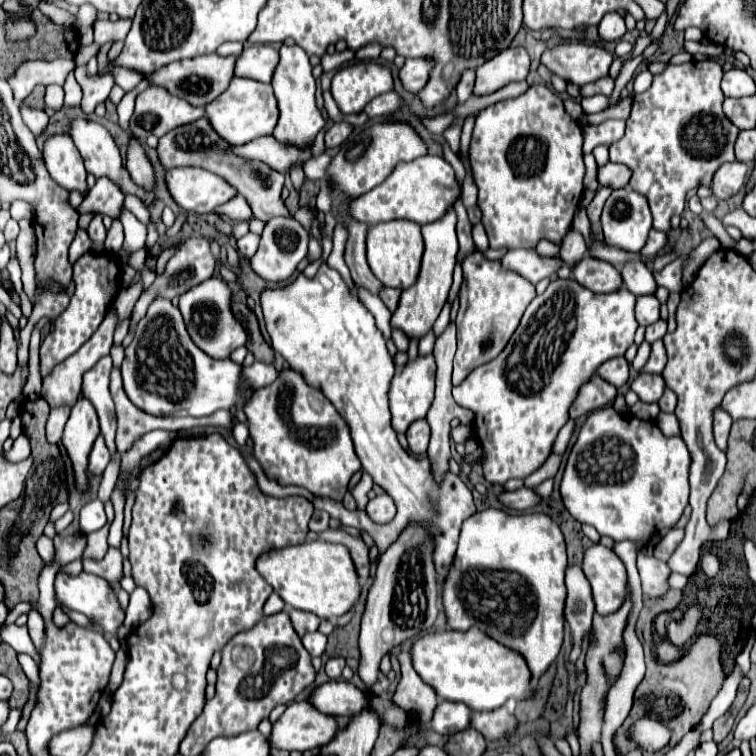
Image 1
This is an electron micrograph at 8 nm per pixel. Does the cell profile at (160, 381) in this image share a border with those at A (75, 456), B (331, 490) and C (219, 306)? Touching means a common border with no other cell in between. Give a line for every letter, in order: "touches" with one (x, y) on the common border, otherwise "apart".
A: apart
B: touches (249, 399)
C: touches (192, 339)

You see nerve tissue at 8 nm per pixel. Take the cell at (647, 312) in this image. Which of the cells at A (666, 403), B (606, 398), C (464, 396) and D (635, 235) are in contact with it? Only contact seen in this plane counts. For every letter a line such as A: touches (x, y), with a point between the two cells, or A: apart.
A: apart
B: apart
C: touches (634, 312)
D: apart

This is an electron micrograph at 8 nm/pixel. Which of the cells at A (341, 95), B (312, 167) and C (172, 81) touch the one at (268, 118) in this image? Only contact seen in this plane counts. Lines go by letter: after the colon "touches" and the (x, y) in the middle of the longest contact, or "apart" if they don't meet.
A: apart
B: apart
C: touches (221, 93)

